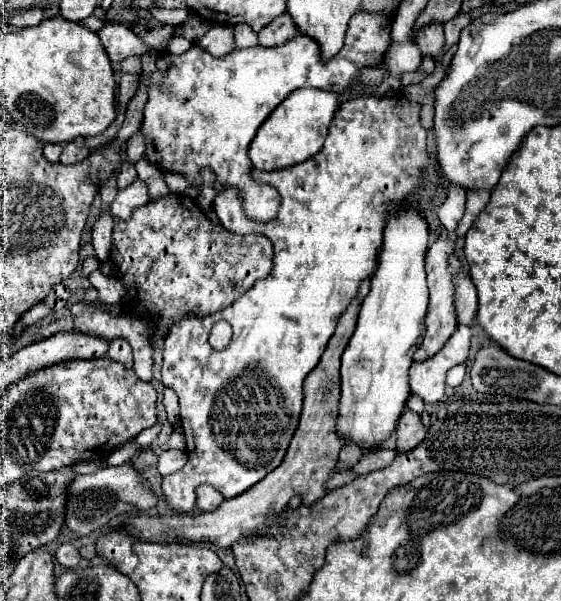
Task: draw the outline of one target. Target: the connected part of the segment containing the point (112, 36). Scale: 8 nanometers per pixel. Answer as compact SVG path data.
M106 24L102 30L98 30L98 36L112 64L118 64L128 56L142 56L150 52L150 46L122 24Z

